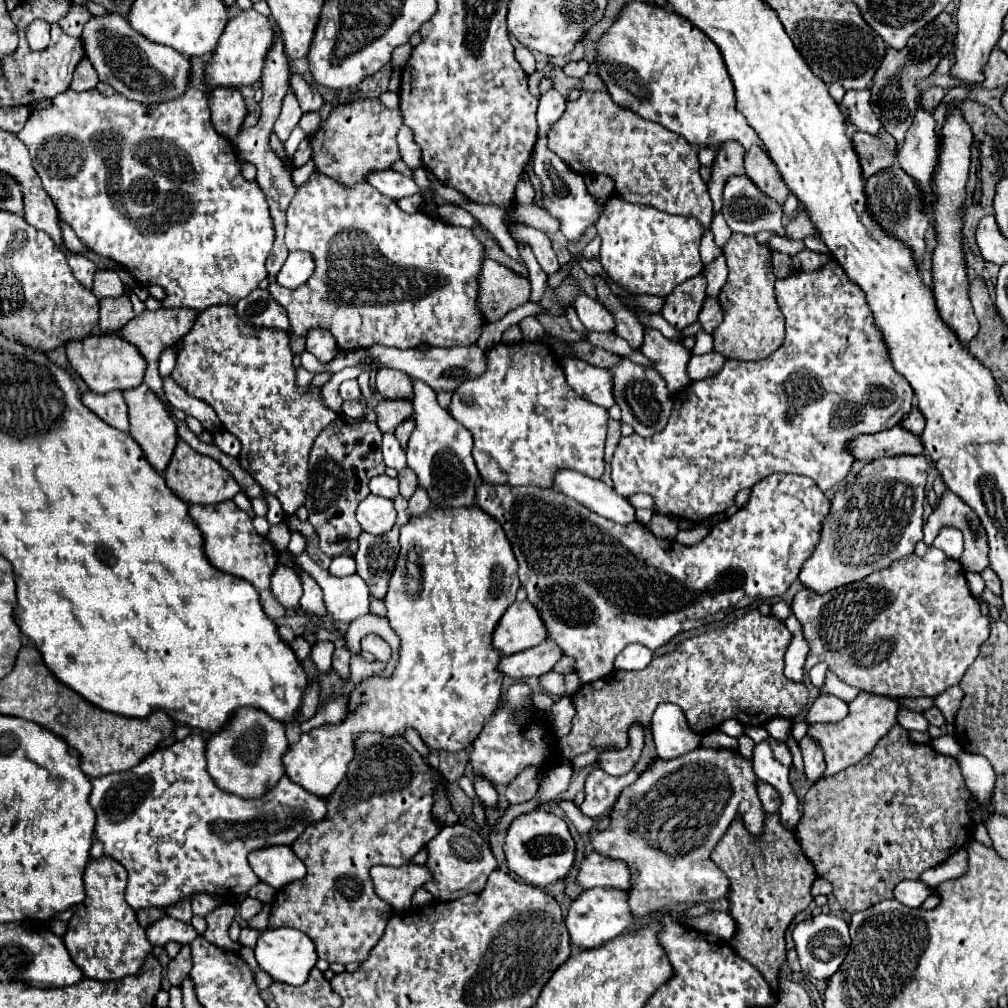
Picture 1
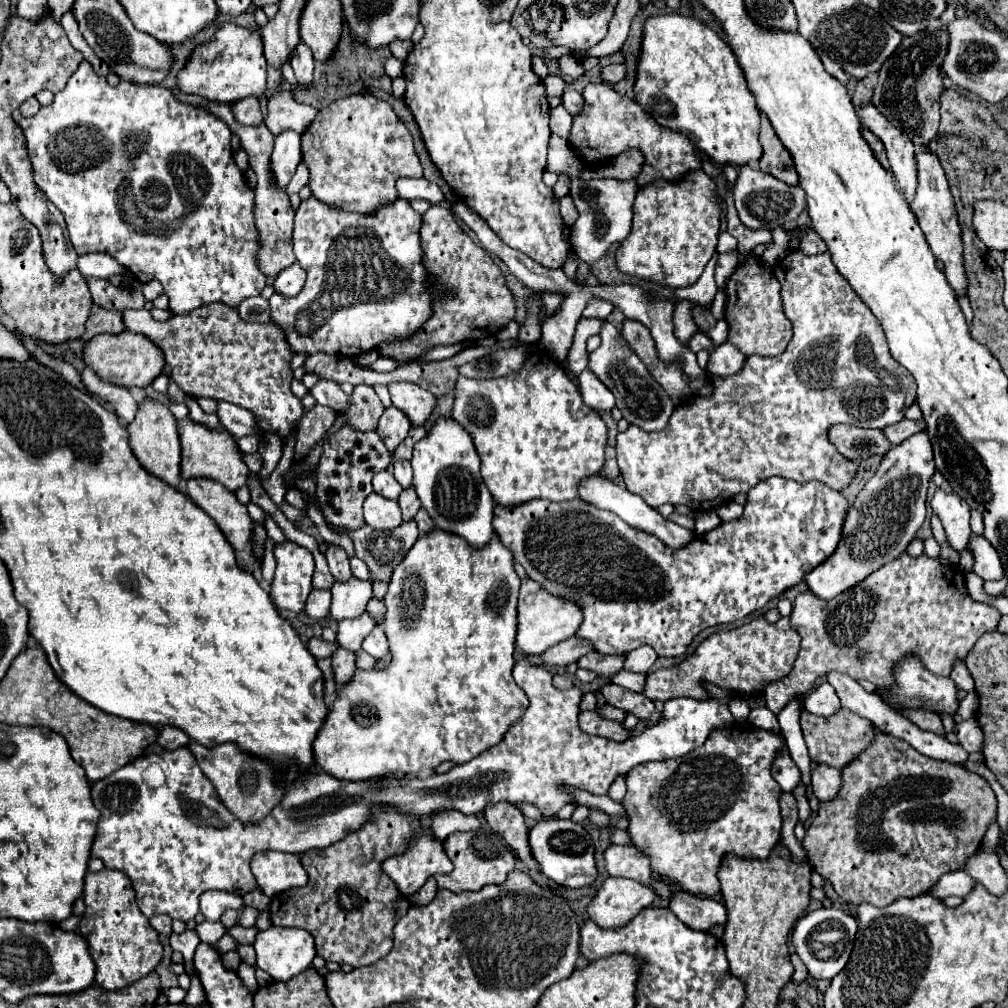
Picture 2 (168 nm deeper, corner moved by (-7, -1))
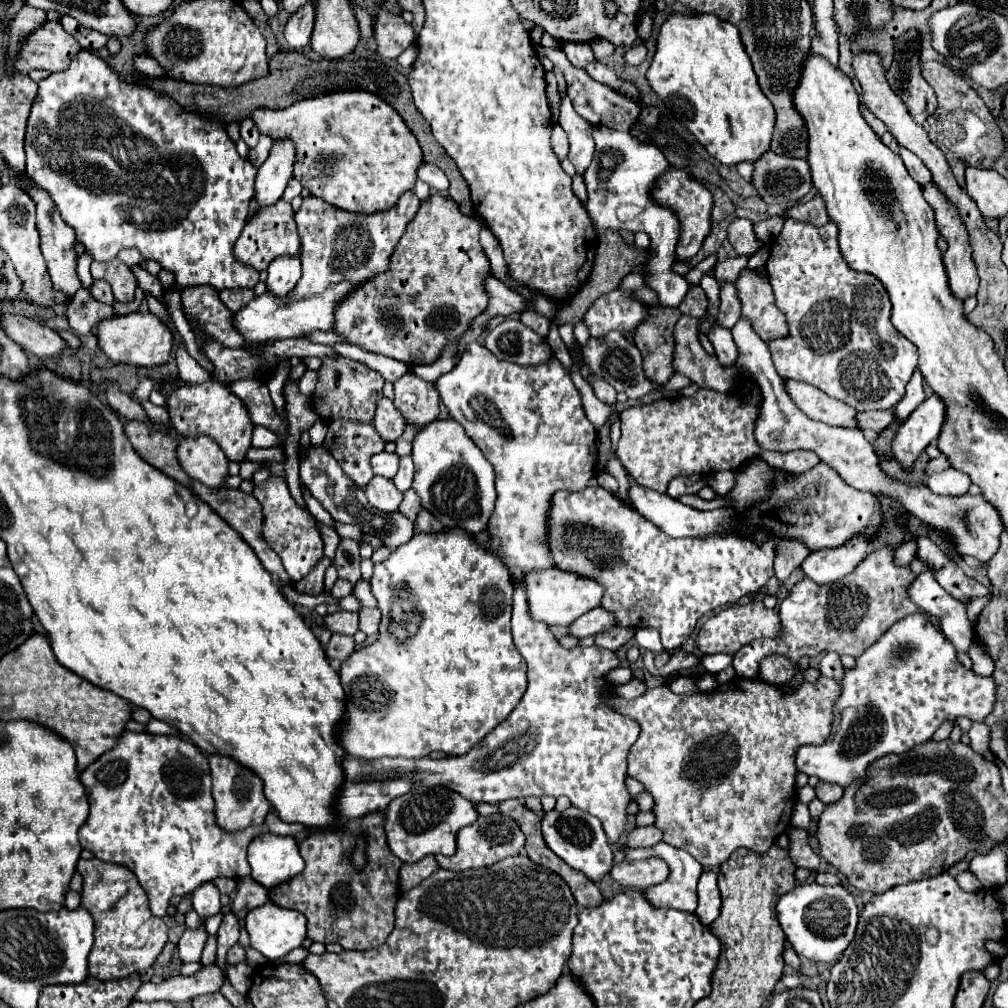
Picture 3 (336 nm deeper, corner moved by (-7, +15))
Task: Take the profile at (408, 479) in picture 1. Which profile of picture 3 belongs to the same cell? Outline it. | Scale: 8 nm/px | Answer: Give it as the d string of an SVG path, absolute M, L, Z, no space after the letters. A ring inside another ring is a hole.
M410 488L408 492L404 492L404 500L402 500L402 504L400 504L400 512L402 512L404 516L408 516L410 520L414 520L416 514L418 514L418 510L420 510L420 498L418 498L416 492Z

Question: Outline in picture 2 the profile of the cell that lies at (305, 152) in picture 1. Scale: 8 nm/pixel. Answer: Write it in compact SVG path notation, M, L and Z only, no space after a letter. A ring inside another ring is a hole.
M300 164L298 170L296 170L296 174L294 174L294 180L292 180L290 186L286 188L286 194L288 194L288 196L298 194L298 192L306 186L306 182L308 182L308 170L306 170L304 164Z

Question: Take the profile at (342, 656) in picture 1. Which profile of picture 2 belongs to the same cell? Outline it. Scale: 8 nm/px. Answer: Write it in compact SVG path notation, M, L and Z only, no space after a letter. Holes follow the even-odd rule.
M338 648L332 654L332 668L334 668L334 676L336 676L336 682L338 684L344 684L344 682L350 680L350 676L356 670L356 664L354 662L356 662L354 652L350 652L346 648Z

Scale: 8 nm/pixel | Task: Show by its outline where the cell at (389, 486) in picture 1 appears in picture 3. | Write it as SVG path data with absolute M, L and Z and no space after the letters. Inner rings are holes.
M380 452L380 454L372 456L372 470L374 470L374 474L392 480L398 472L398 456L388 454L388 452Z

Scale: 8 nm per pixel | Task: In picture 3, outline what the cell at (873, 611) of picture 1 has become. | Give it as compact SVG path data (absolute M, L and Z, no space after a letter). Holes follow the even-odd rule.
M880 546L872 554L868 554L852 574L844 576L838 582L820 586L810 578L804 578L794 584L790 594L780 604L780 618L782 618L782 636L780 642L768 640L754 640L736 652L734 656L734 670L740 678L754 678L760 672L760 662L772 654L786 656L790 662L798 664L802 656L814 658L822 652L838 652L840 656L848 654L858 658L870 644L874 644L892 624L920 612L926 616L940 630L940 620L908 598L908 588L916 580L916 574L908 566L894 564L892 546Z

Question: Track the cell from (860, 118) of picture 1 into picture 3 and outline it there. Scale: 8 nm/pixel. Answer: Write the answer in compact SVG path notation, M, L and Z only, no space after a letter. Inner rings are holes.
M900 146L900 158L904 160L904 166L906 166L908 174L910 174L920 186L932 182L932 178L930 178L930 170L922 164L922 160L920 160L918 156L912 156L912 152L908 152L904 146Z

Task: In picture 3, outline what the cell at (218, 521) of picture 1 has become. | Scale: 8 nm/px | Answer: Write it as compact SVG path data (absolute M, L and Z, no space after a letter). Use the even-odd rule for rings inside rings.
M178 436L178 440L178 460L190 480L198 480L208 488L226 488L224 482L228 478L228 458L224 456L224 452L220 452L220 448L212 444L212 440L204 440L204 436L200 436L200 440L184 440L182 436Z

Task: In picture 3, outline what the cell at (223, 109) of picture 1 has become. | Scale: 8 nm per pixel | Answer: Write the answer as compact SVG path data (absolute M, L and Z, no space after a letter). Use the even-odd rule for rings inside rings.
M342 90L300 100L284 110L258 108L252 112L252 120L262 134L272 136L274 140L290 136L296 144L294 176L310 190L312 196L318 196L348 212L380 212L392 208L404 190L414 186L416 168L422 164L422 150L412 130L404 124L400 114L390 108L390 104L372 92Z

